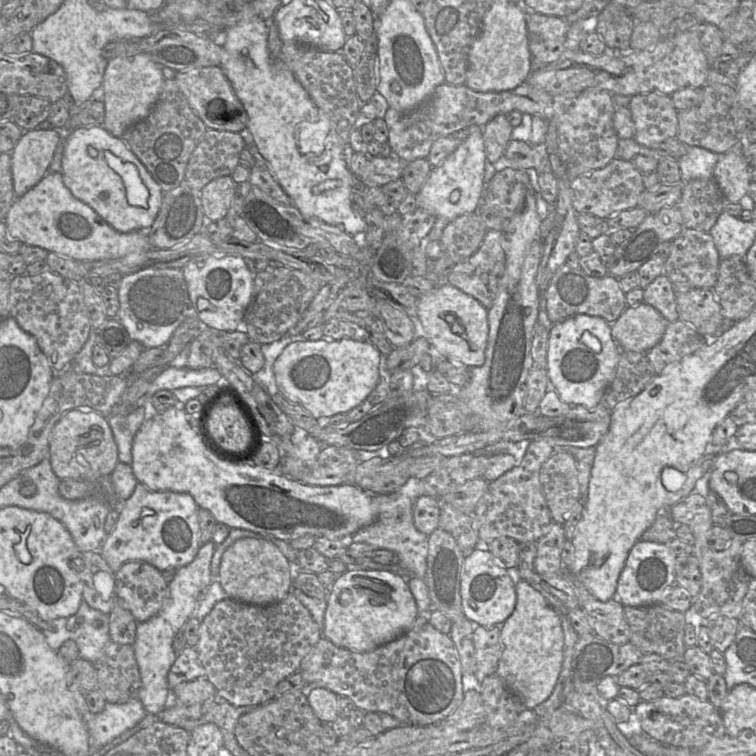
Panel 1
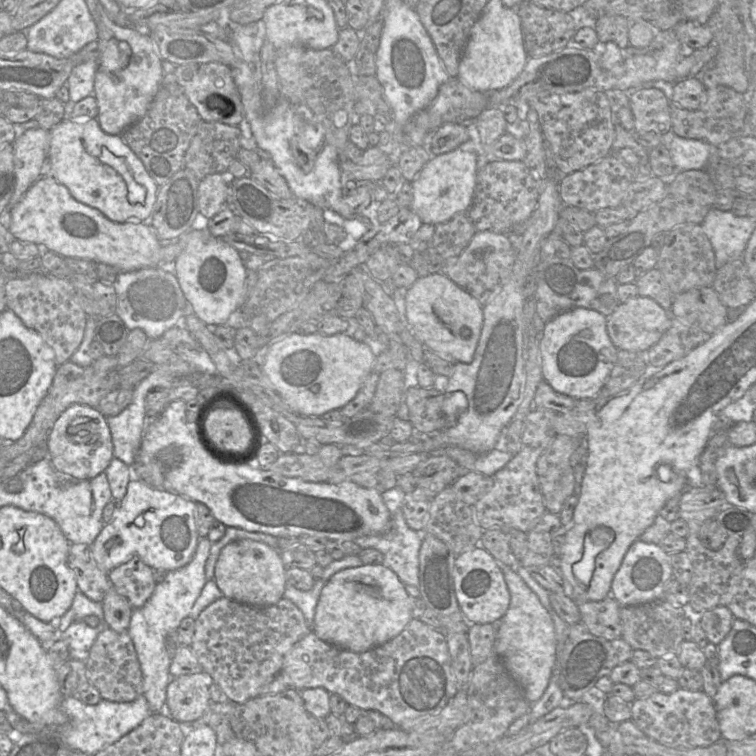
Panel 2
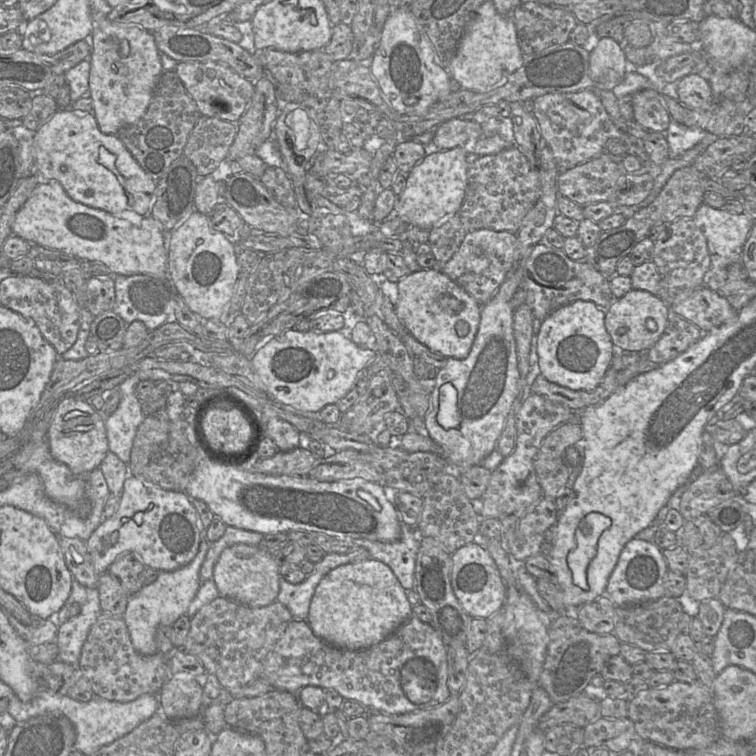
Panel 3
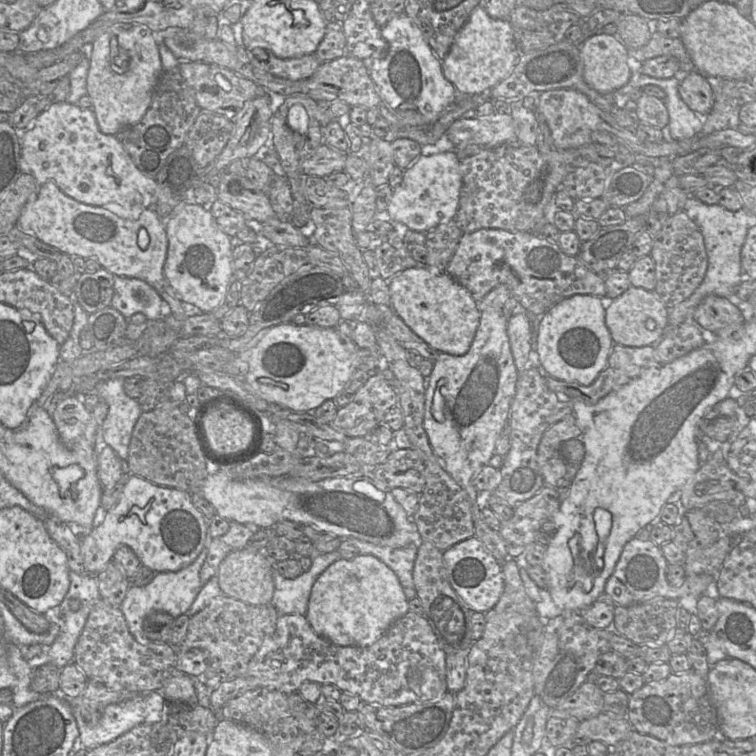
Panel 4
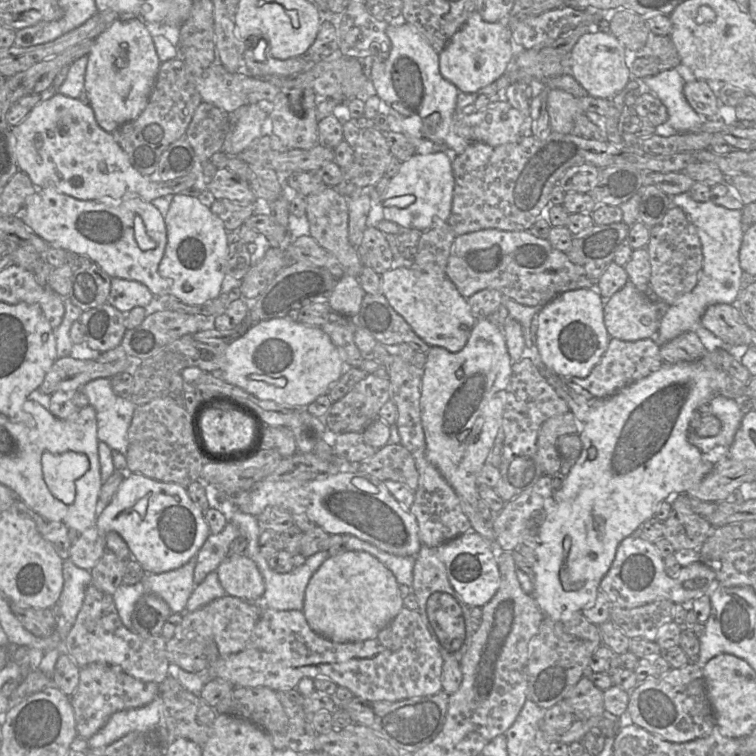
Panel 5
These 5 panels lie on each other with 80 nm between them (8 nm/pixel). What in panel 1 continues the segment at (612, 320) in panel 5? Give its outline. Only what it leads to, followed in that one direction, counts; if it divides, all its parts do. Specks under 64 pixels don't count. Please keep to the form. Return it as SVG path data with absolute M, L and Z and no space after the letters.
M653 306L627 307L611 324L611 334L621 351L646 353L662 339L669 322Z

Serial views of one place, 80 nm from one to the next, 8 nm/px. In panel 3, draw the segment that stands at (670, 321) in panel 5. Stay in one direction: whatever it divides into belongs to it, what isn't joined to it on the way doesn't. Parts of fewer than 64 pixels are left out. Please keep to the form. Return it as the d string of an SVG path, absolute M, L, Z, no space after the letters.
M704 203L698 208L693 220L706 238L711 259L710 269L705 275L703 286L718 292L725 283L728 267L741 261L744 244L755 221L747 213L732 214L723 209L714 209Z

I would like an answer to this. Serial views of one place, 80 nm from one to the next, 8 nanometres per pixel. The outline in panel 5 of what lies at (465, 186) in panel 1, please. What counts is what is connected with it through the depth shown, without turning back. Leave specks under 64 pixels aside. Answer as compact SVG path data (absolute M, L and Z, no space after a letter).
M437 151L426 155L414 154L401 162L398 173L389 179L386 192L381 197L384 219L402 228L422 232L434 225L447 223L455 183L452 159L443 151Z

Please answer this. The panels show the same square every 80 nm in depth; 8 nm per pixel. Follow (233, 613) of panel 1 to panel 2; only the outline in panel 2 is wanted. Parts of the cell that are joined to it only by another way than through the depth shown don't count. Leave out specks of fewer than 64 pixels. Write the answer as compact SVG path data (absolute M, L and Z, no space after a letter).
M222 597L195 619L190 648L208 674L232 703L260 696L261 689L280 674L287 652L312 631L301 610L282 598L267 607L253 607Z

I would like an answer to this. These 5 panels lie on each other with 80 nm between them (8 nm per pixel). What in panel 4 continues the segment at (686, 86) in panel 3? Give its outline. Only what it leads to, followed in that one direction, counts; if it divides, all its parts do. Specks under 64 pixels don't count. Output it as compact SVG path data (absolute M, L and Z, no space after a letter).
M697 70L680 81L679 94L694 112L708 115L714 106L714 93L706 78Z

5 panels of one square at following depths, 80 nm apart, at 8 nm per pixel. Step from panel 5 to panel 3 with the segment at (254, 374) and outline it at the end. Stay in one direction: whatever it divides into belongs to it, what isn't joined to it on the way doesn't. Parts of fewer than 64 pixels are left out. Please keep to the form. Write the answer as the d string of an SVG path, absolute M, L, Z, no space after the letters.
M250 326L241 354L251 360L261 382L277 401L310 412L319 412L329 404L337 404L375 357L372 350L357 345L339 331L287 329L261 340L261 336L251 336Z

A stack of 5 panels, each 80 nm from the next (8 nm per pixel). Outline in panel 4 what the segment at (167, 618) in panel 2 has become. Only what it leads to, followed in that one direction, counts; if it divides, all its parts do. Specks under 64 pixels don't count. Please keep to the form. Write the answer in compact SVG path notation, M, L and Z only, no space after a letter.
M209 527L207 530L207 542L203 547L201 553L197 556L197 558L188 566L182 568L176 572L160 572L156 573L153 580L145 586L130 586L126 596L120 606L120 609L125 617L128 629L130 633L133 635L135 640L140 644L147 645L151 641L146 637L143 631L143 621L145 617L154 610L163 611L171 615L173 618L177 618L180 615L187 615L189 608L191 607L193 601L195 600L196 596L198 595L202 585L200 582L200 570L202 565L207 557L209 545L211 543L211 538L209 536Z

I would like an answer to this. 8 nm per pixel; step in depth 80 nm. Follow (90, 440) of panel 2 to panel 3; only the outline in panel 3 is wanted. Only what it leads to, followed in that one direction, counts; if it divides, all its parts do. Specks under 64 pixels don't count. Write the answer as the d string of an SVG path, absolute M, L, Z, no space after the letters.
M64 399L59 403L51 419L47 442L53 458L65 464L74 475L100 468L109 451L105 422L89 402L82 399Z

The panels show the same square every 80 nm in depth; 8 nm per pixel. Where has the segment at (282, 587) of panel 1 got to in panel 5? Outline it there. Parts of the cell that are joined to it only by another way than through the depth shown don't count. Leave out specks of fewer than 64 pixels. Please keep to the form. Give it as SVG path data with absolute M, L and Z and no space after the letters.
M246 555L226 557L216 571L226 595L247 602L259 602L264 595L264 579L256 564Z

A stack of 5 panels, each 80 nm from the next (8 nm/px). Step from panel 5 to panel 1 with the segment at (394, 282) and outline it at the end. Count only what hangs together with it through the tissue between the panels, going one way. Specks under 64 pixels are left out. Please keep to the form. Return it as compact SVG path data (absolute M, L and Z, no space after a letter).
M442 282L418 298L417 314L422 324L422 334L435 353L468 368L484 363L489 332L488 309L474 297L448 282Z

